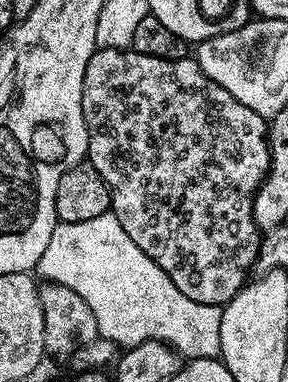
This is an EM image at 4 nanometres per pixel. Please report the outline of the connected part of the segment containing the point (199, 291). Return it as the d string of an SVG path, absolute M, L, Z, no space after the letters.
M132 48L125 50L95 49L94 55L88 60L88 68L84 76L82 89L82 111L88 128L88 155L89 165L100 172L104 184L110 190L110 210L120 220L124 232L132 236L136 248L144 252L161 270L166 273L191 300L200 304L212 304L223 307L231 302L251 277L250 269L255 269L258 261L258 247L260 245L260 231L254 223L254 197L260 184L266 179L270 170L270 140L268 137L267 119L257 115L251 108L236 100L231 92L226 92L215 80L210 80L201 71L200 64L193 57L187 56L177 60L144 56Z

